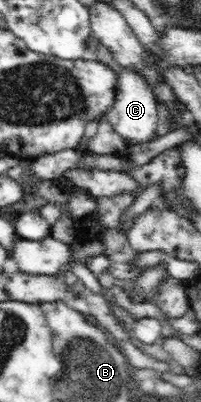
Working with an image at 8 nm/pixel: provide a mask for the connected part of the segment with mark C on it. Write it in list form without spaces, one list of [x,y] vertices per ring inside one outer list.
[[[122,68],[118,70],[116,88],[117,97],[112,108],[104,114],[104,120],[108,121],[123,138],[136,140],[138,144],[152,142],[157,130],[158,104],[150,84],[147,84],[145,78],[139,76],[138,72]]]

